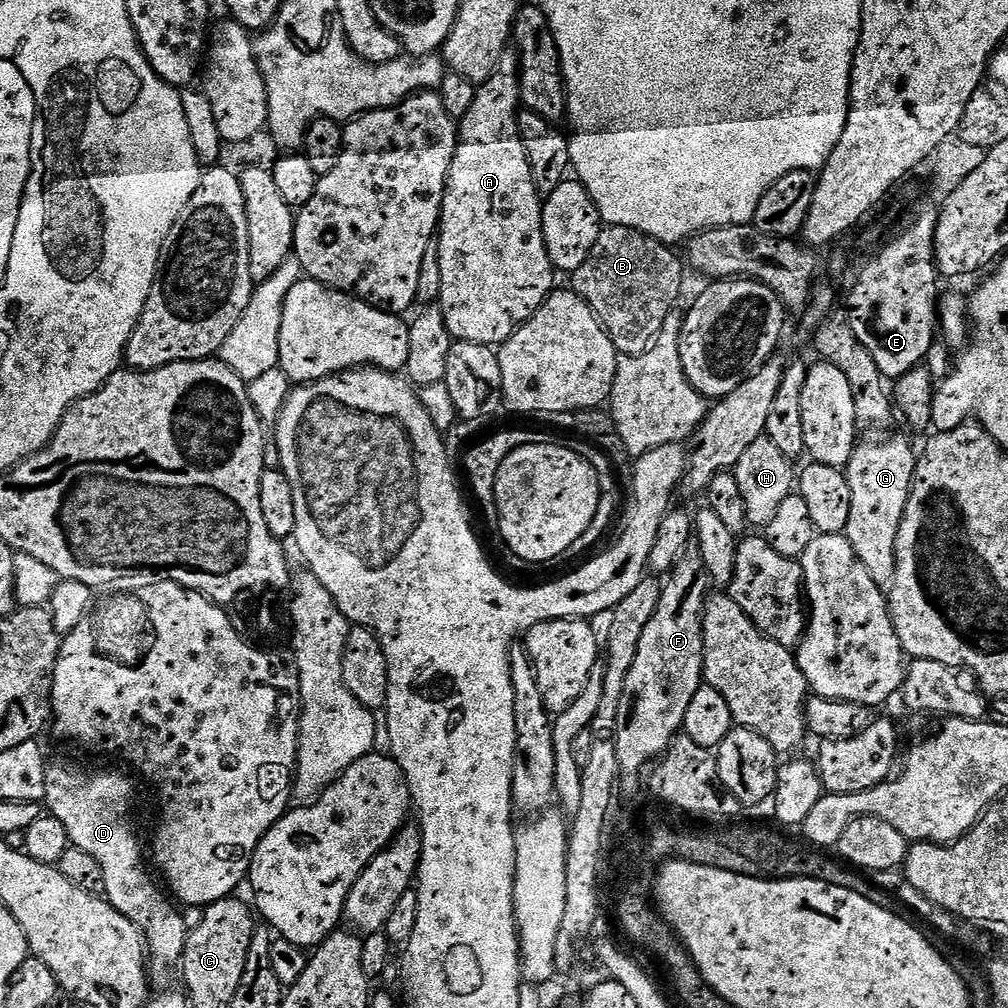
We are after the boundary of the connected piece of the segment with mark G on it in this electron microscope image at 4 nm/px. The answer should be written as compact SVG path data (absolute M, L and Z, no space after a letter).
M896 435L861 443L846 465L850 486L850 522L846 535L862 566L870 570L870 578L885 590L891 589L894 582L898 528L902 526L918 459L917 449L912 449L911 442Z

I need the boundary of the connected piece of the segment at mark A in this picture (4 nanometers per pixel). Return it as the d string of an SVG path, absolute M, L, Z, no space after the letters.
M510 46L504 51L502 58L498 58L498 66L494 66L494 74L490 74L490 78L486 78L486 82L477 87L474 106L470 106L469 112L458 121L460 140L456 143L456 153L448 171L448 185L444 191L438 243L435 245L436 252L440 255L440 269L442 270L442 290L440 291L438 307L446 318L446 326L450 330L453 341L478 342L479 344L491 344L493 346L506 343L542 307L546 298L554 291L555 284L552 283L558 279L558 273L553 268L550 262L550 254L546 250L546 238L542 234L542 210L544 209L542 197L540 191L536 189L530 158L526 154L526 146L520 137L521 111L520 53L516 51L515 47Z

